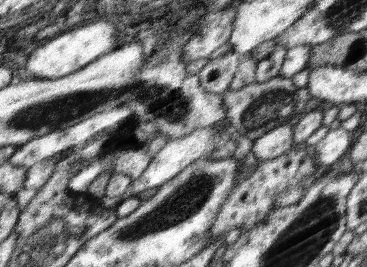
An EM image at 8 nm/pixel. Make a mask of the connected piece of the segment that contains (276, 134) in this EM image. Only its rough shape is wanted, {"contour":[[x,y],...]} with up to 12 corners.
{"contour":[[283,124],[259,136],[256,160],[272,160],[296,146],[294,126]]}

